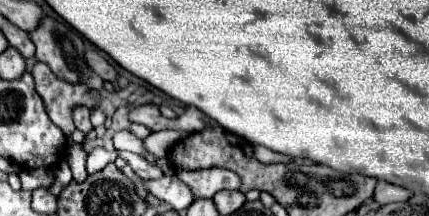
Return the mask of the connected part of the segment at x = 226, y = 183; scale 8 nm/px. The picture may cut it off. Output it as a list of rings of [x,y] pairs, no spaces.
[[[227,168],[209,170],[177,170],[179,178],[191,186],[195,198],[213,198],[219,190],[239,190],[241,178]]]

